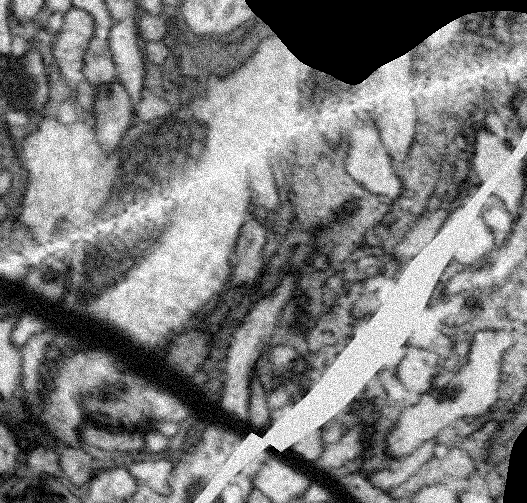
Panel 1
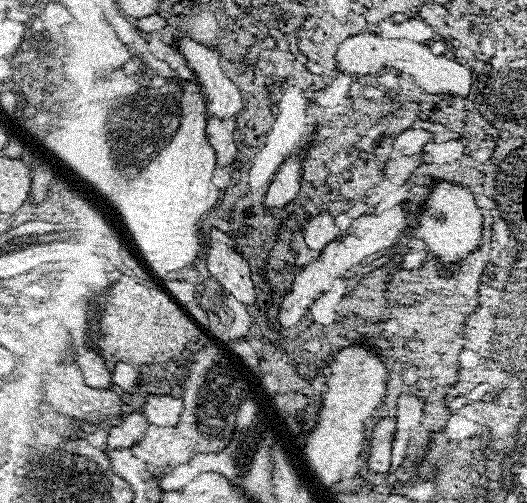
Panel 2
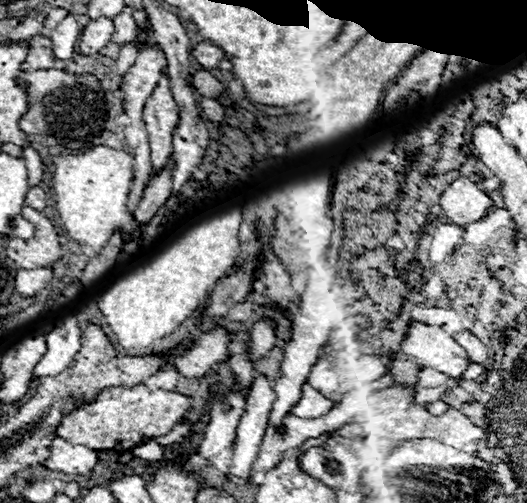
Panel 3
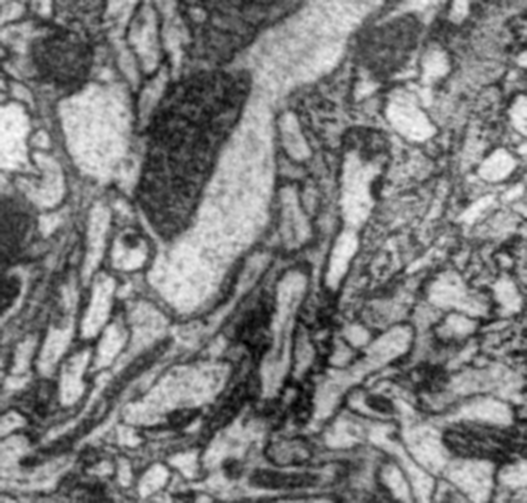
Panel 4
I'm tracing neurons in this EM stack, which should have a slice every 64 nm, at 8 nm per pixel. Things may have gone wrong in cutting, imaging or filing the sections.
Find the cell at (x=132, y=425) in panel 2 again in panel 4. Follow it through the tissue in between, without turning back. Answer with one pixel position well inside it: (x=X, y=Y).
(x=157, y=476)

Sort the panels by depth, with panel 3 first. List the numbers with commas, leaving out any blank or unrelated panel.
3, 4, 1, 2

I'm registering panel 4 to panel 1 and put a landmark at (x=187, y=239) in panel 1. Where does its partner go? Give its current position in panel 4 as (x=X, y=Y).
(x=225, y=189)

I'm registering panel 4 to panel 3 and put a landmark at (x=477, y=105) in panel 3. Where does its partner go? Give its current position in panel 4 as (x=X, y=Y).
(x=516, y=89)

